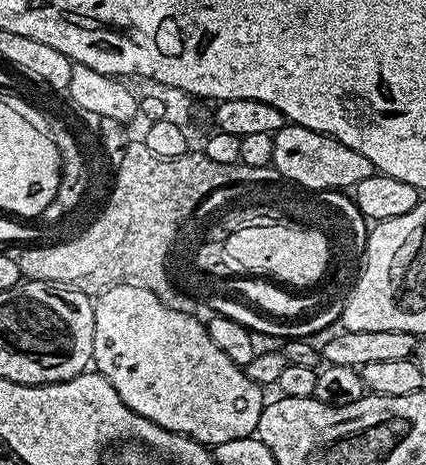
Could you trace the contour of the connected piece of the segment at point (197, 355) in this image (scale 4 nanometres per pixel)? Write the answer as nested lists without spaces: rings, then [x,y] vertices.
[[[123,286],[123,290],[111,290],[111,294],[94,299],[94,303],[94,369],[117,388],[117,396],[121,396],[133,412],[145,416],[145,420],[153,420],[153,424],[161,424],[161,428],[169,428],[169,432],[202,442],[208,448],[225,444],[225,440],[250,438],[255,434],[265,405],[264,387],[258,386],[244,367],[233,364],[233,360],[213,344],[203,322],[175,311],[157,296],[147,294],[145,288],[131,290],[131,286]]]

